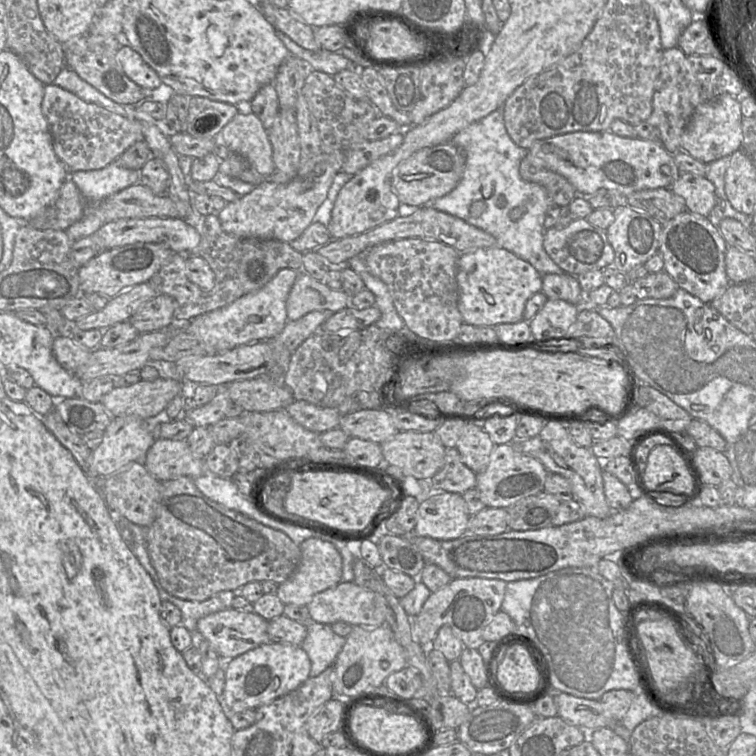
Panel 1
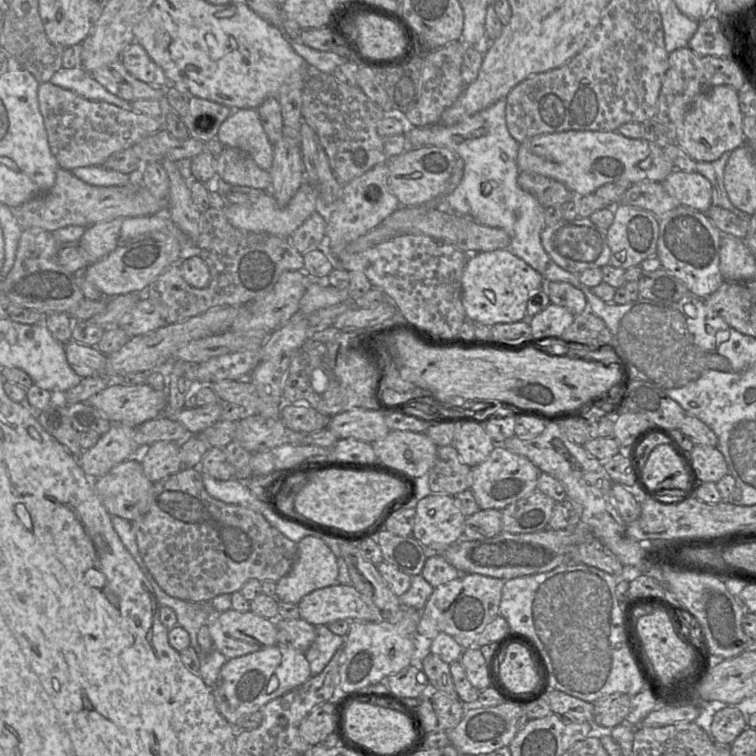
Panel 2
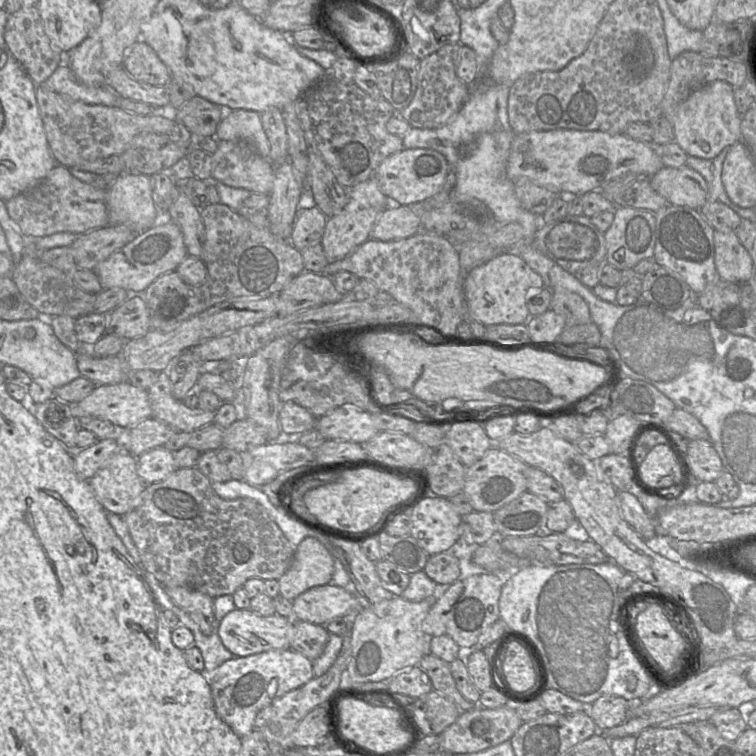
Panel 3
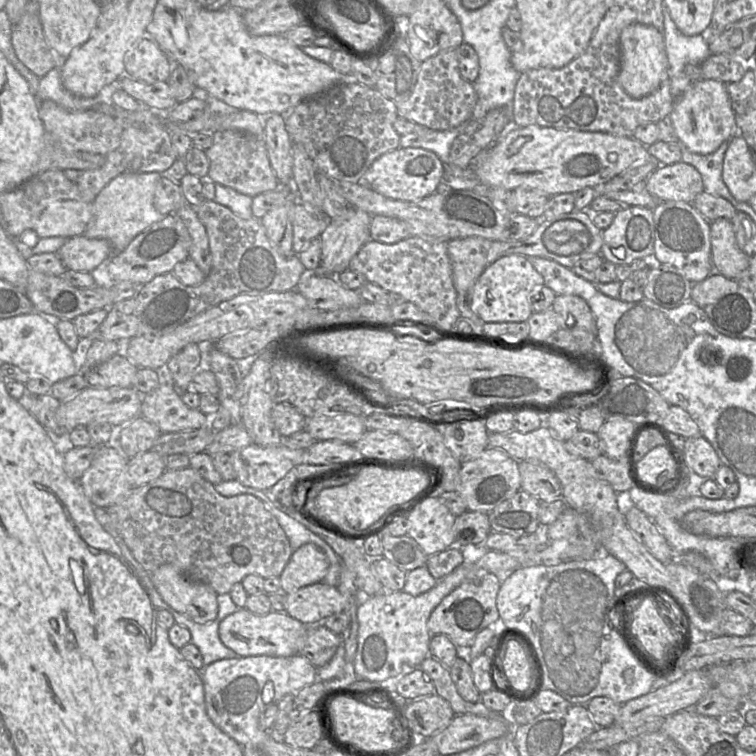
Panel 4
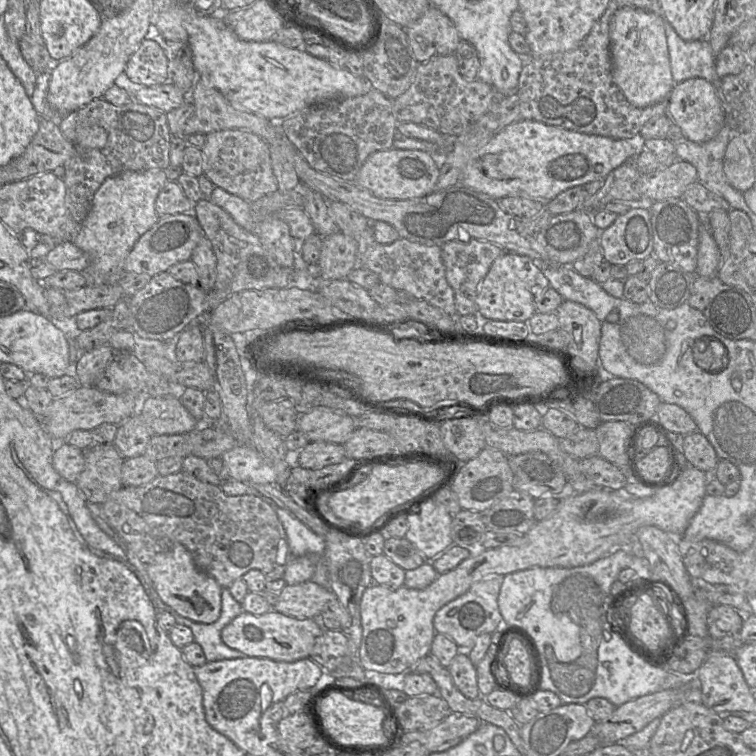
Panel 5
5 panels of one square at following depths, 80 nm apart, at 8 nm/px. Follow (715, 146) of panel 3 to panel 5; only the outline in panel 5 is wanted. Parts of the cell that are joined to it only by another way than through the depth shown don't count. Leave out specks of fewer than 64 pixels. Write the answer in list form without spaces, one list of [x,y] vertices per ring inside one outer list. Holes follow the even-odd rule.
[[[703,78],[675,84],[668,97],[668,116],[680,127],[685,139],[702,143],[713,139],[726,124],[726,113],[714,85]]]

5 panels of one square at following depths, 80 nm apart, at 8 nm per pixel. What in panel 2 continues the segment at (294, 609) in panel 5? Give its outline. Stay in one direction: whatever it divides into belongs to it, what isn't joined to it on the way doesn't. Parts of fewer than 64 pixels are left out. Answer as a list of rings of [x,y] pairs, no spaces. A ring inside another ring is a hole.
[[[334,585],[314,590],[298,603],[300,618],[313,625],[336,620],[382,622],[376,605],[353,585]]]

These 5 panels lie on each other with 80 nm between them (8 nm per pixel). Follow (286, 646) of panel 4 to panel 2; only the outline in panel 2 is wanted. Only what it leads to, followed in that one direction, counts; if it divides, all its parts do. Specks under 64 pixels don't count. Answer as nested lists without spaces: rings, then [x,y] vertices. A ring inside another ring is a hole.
[[[233,608],[215,614],[207,624],[214,648],[227,659],[244,656],[278,643],[276,621]]]

